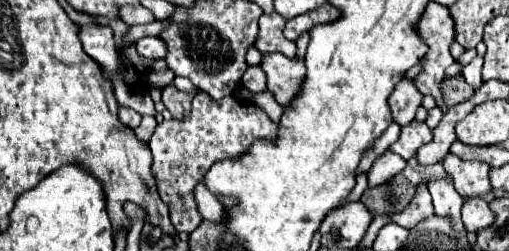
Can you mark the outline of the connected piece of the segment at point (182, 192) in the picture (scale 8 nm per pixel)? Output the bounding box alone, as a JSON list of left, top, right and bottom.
[148,92,276,232]

